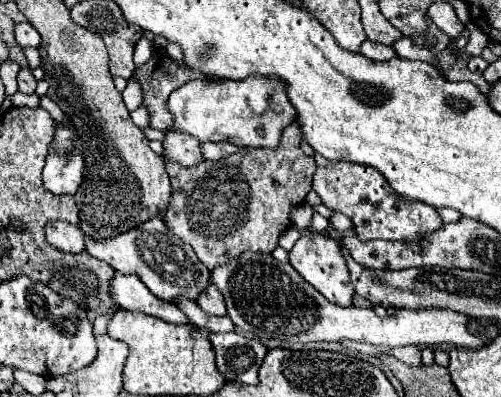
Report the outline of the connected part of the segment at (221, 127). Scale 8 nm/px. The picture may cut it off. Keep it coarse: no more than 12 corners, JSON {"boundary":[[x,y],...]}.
{"boundary":[[277,76],[191,80],[173,130],[277,148],[295,120]]}

